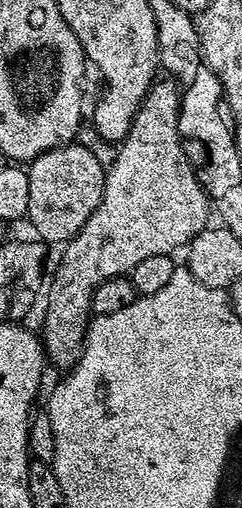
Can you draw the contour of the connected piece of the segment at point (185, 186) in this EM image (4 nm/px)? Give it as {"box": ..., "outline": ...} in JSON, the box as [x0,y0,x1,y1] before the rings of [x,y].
{"box":[42,78,210,370],"outline":[[[171,78],[157,79],[146,94],[146,98],[136,111],[130,130],[123,140],[119,141],[116,157],[112,165],[107,165],[104,173],[104,193],[98,210],[90,216],[86,226],[73,240],[63,245],[64,253],[60,256],[60,265],[56,273],[51,273],[48,292],[48,309],[44,312],[44,332],[42,343],[44,355],[63,370],[71,369],[80,361],[80,353],[84,351],[84,342],[88,335],[90,317],[93,315],[92,299],[98,286],[115,276],[128,276],[138,262],[145,258],[167,256],[175,253],[175,248],[183,249],[191,244],[198,233],[209,227],[210,201],[200,185],[185,144],[180,135],[179,114],[182,88]]]}

